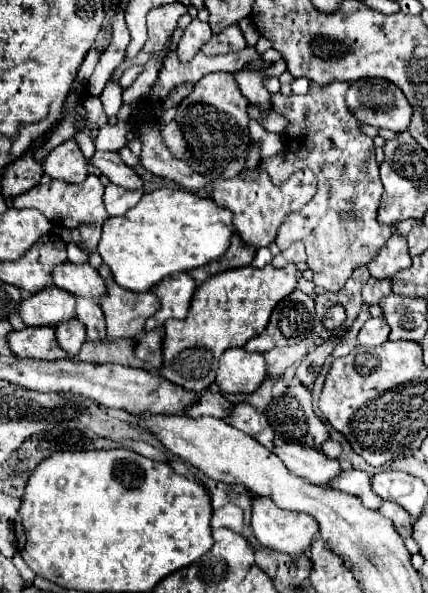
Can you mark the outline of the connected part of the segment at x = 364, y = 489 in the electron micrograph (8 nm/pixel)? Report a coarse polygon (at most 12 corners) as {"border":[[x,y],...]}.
{"border":[[362,470],[342,472],[328,486],[360,498],[370,510],[382,498]]}

